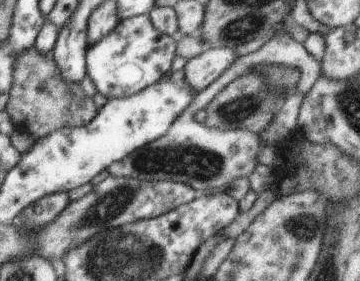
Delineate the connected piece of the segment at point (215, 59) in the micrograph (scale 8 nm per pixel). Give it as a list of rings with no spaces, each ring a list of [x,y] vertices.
[[[236,47],[209,48],[198,56],[186,60],[182,69],[184,81],[195,94],[213,83],[236,59]]]

